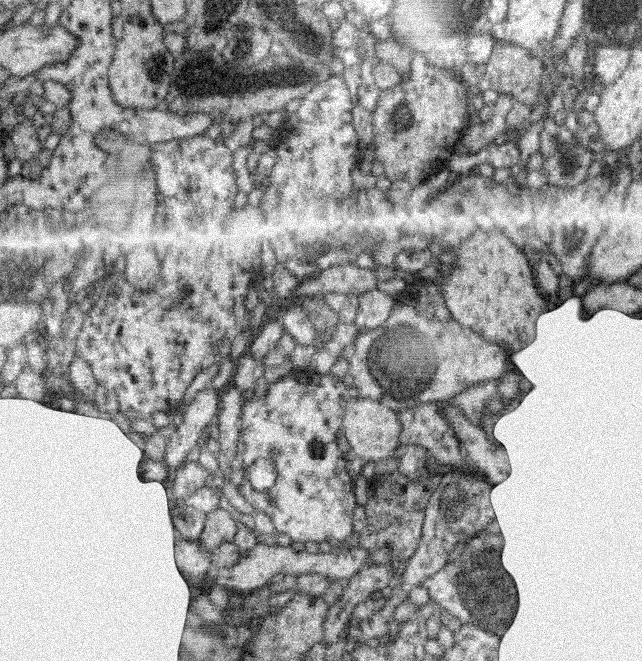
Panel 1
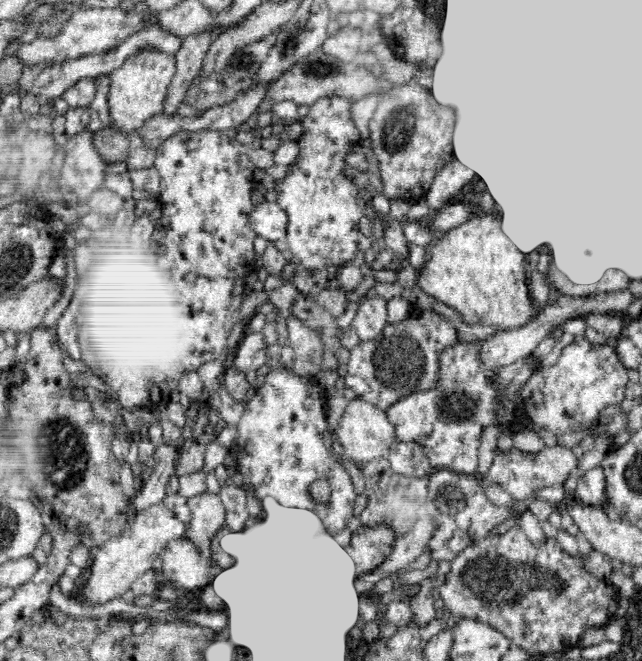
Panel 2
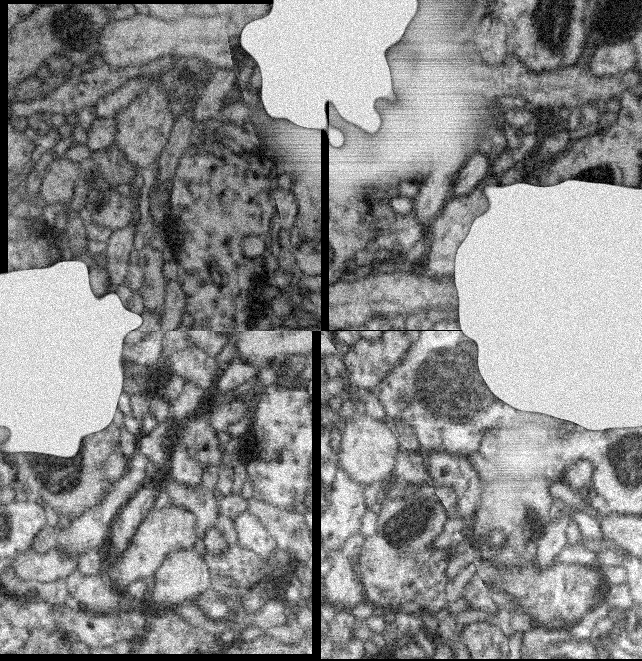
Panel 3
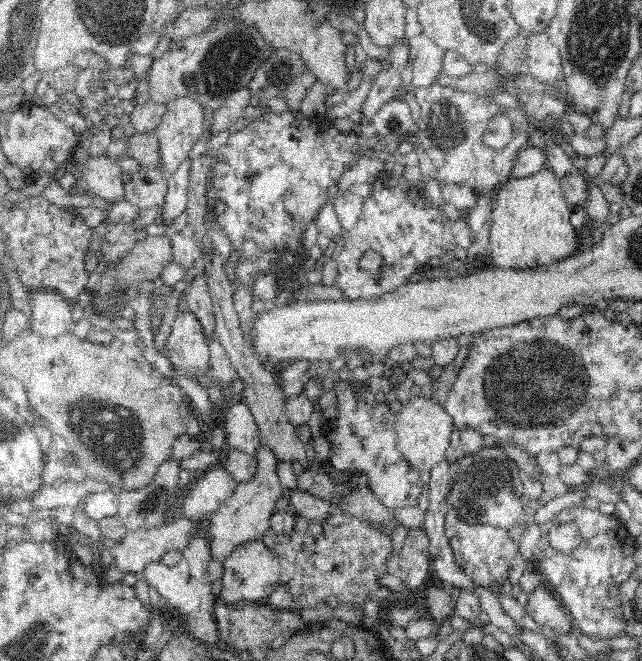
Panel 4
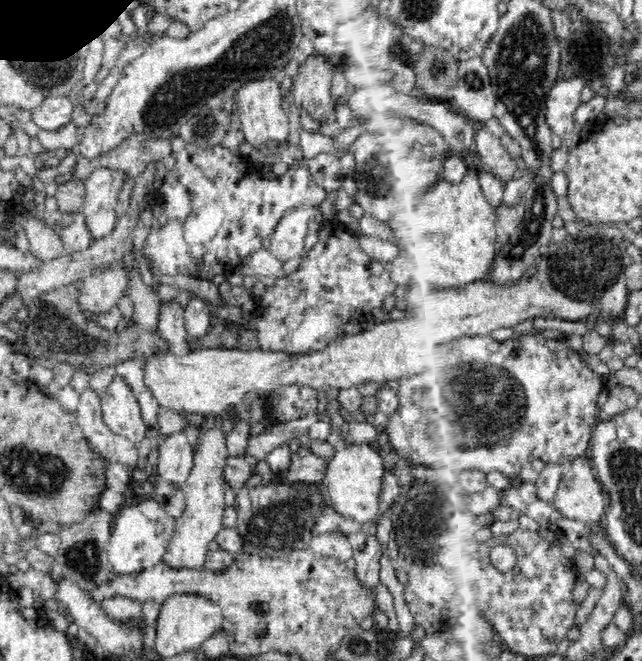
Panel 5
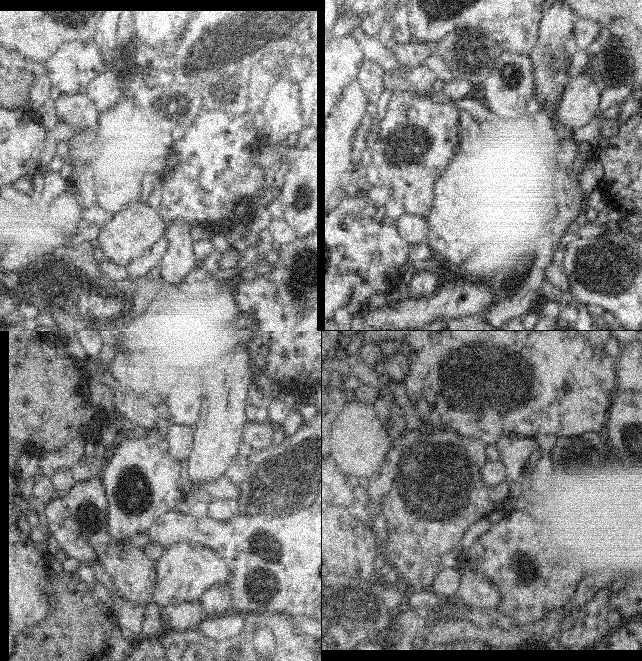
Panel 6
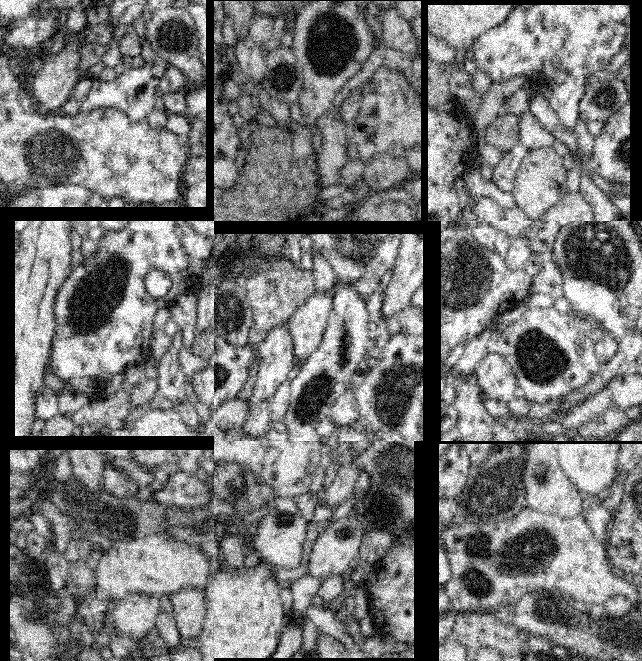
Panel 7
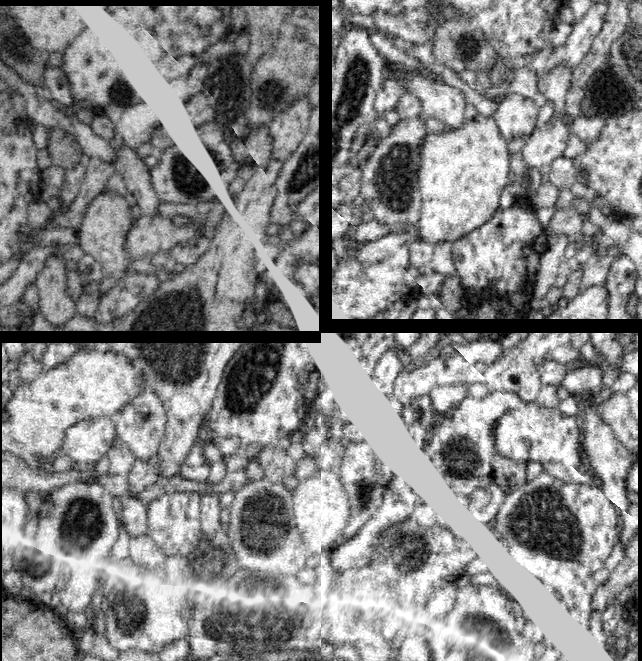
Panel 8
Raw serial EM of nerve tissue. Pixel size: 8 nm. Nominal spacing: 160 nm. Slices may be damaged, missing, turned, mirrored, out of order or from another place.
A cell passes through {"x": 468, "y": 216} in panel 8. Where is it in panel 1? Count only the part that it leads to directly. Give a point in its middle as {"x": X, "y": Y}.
{"x": 492, "y": 289}

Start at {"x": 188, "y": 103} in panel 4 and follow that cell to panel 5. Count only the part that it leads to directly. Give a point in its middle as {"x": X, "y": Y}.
{"x": 103, "y": 189}

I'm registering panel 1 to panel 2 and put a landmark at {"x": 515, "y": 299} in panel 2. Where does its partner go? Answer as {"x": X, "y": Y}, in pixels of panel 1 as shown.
{"x": 521, "y": 299}

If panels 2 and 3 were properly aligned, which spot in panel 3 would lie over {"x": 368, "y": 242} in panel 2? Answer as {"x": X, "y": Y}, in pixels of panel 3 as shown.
{"x": 368, "y": 226}

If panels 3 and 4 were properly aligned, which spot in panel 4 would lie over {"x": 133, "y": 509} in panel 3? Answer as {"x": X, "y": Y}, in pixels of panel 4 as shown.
{"x": 202, "y": 503}

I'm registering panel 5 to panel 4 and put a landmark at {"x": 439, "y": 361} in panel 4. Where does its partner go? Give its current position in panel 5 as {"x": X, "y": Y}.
{"x": 373, "y": 405}

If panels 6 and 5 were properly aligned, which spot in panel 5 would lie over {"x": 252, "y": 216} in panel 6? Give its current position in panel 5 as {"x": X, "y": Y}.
{"x": 242, "y": 249}

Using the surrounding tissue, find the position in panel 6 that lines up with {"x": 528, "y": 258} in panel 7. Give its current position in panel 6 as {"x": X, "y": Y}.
{"x": 515, "y": 466}

